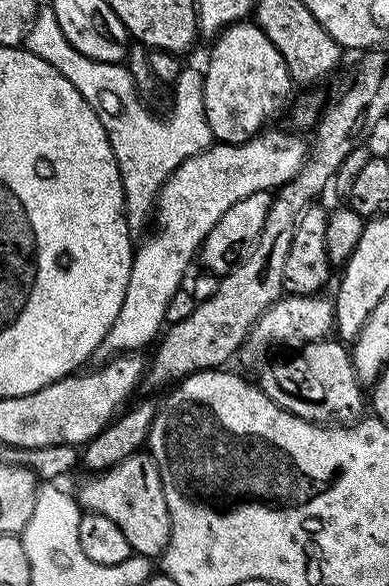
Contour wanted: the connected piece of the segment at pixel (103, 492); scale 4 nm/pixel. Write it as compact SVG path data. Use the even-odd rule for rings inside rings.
M148 454L132 455L127 457L127 461L89 477L81 492L76 492L75 498L86 512L103 513L103 517L115 521L136 554L150 557L164 555L173 530L169 524L169 510L159 469Z

